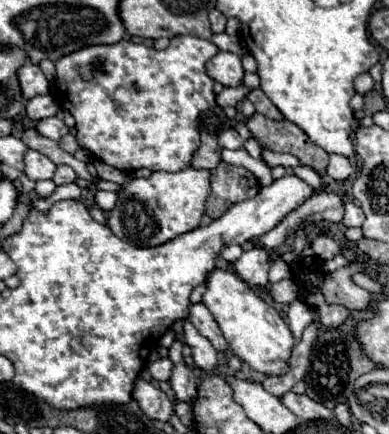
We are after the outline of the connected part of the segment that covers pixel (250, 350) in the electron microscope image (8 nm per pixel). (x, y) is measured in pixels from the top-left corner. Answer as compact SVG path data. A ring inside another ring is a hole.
M214 269L208 273L206 293L202 303L208 307L216 323L220 325L224 339L228 341L232 353L240 357L252 369L264 375L278 375L288 371L288 357L294 345L294 337L286 325L286 321L278 315L278 311L268 305L262 297L256 295L252 287L248 287L236 273L226 269Z

